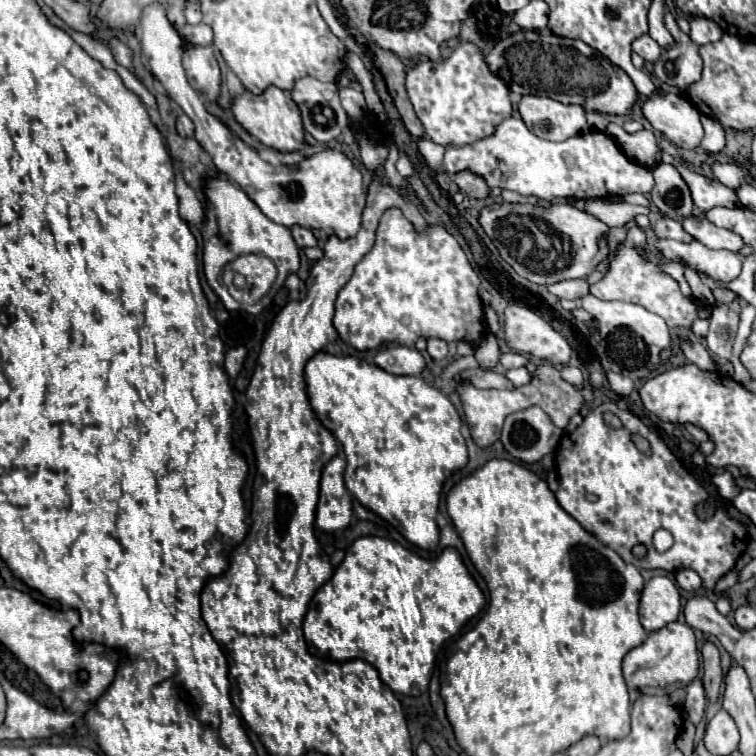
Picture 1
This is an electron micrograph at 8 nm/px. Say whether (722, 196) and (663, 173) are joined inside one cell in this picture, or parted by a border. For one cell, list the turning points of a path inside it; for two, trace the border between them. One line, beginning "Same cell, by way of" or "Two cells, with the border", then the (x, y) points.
Two cells, with the border (662, 161), (674, 164), (681, 172), (682, 178), (684, 178), (689, 186), (695, 210)

